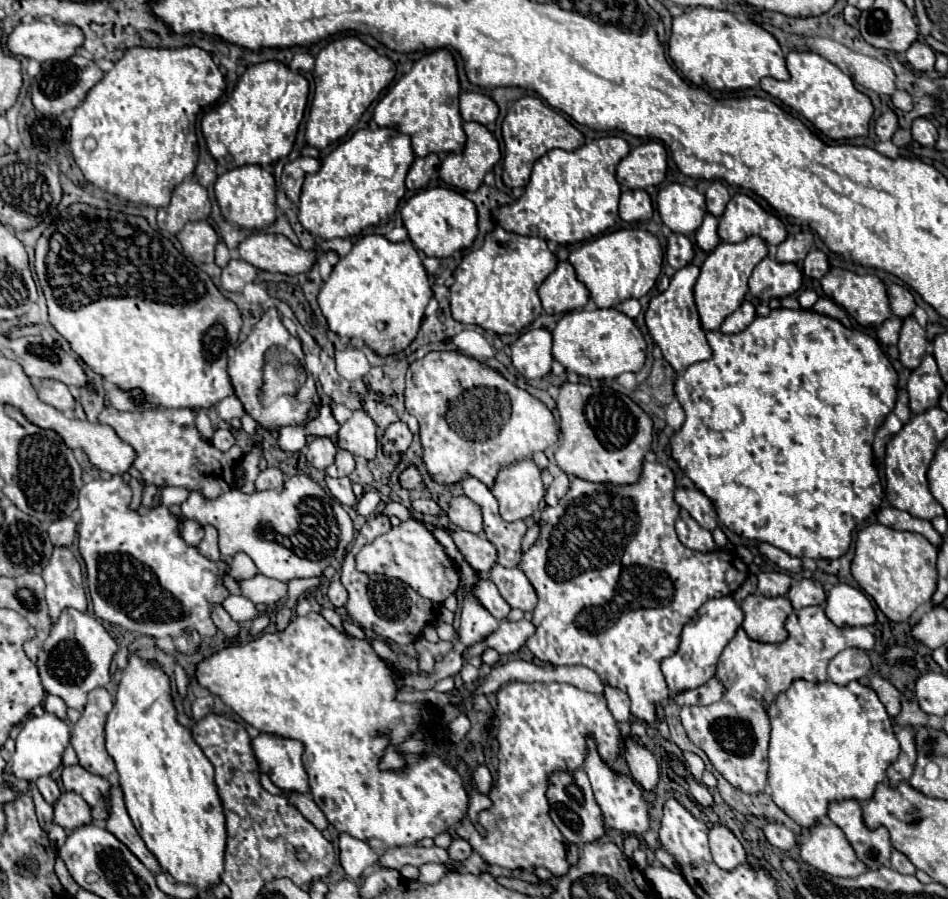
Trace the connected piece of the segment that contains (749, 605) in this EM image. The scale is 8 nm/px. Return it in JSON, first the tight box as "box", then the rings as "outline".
{"box":[742,594,792,642],"outline":[[[752,594],[742,602],[744,622],[742,628],[752,640],[758,642],[784,642],[786,616],[792,612],[792,604],[788,598],[768,598]]]}

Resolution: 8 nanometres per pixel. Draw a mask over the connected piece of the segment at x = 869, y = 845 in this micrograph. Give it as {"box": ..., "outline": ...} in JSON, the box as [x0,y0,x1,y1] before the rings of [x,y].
{"box":[828,800,892,870],"outline":[[[856,800],[832,802],[828,808],[828,818],[838,828],[842,828],[846,840],[854,848],[854,854],[866,864],[868,870],[882,868],[888,864],[892,844],[886,834],[886,828],[868,830],[862,822],[860,804]]]}

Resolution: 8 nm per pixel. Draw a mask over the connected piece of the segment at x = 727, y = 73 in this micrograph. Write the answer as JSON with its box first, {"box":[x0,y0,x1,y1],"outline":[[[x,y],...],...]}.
{"box":[668,6,788,90],"outline":[[[696,6],[672,20],[668,55],[684,78],[710,90],[754,88],[764,76],[788,80],[784,52],[778,40],[754,22],[740,22],[728,10]]]}

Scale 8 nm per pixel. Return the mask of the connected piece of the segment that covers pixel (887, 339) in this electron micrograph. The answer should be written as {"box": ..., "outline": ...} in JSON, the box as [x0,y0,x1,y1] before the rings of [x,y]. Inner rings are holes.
{"box":[878,316,902,346],"outline":[[[892,316],[890,320],[886,320],[886,324],[882,324],[882,326],[878,328],[878,340],[880,340],[884,346],[896,344],[896,342],[898,342],[900,326],[902,326],[902,320],[896,318],[896,316]]]}

